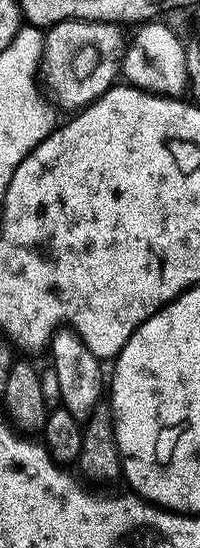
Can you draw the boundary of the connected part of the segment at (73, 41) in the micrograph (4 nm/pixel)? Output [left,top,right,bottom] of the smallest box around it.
[40,19,126,111]

